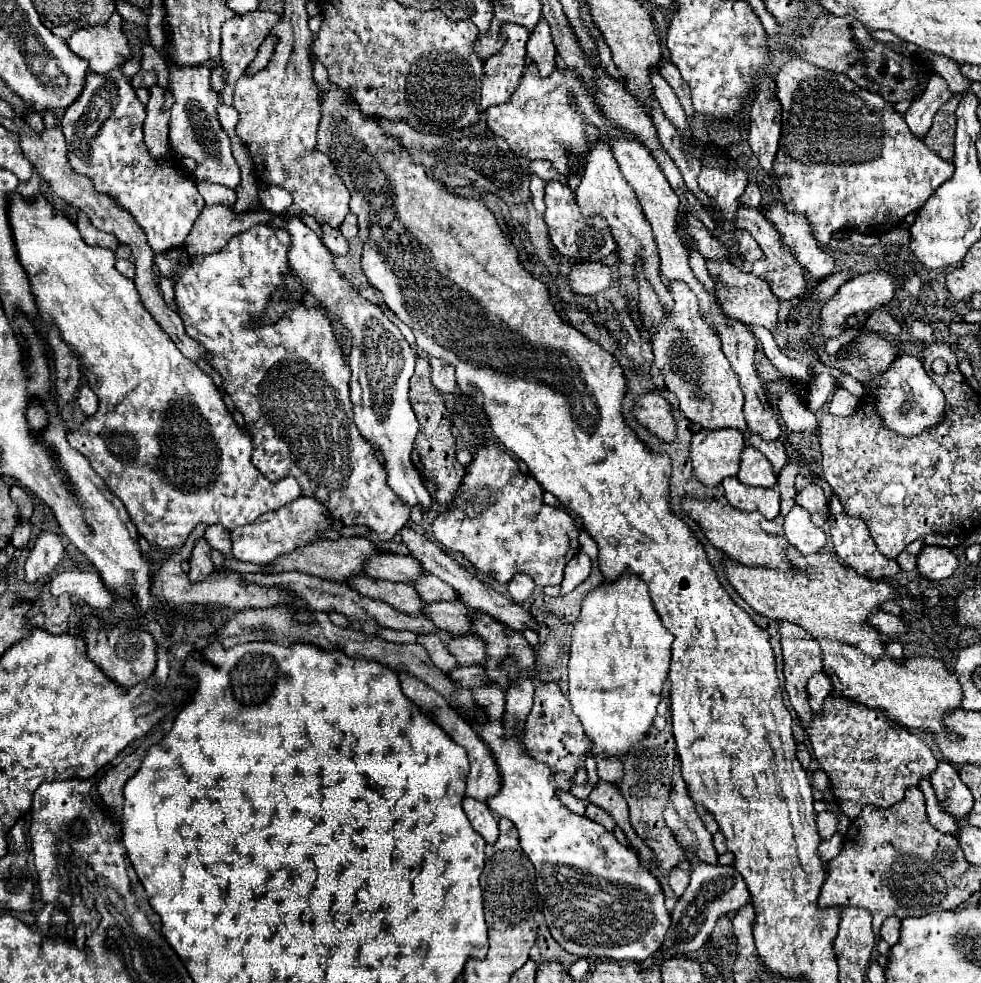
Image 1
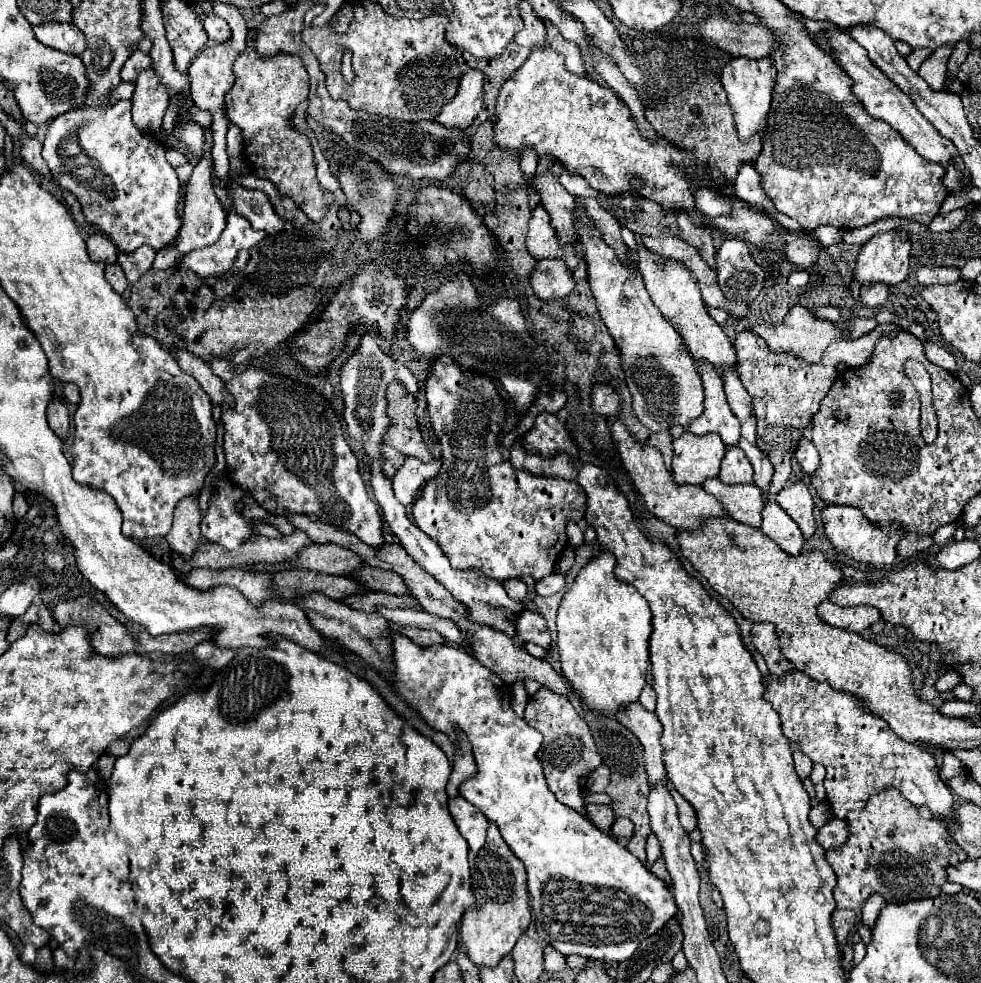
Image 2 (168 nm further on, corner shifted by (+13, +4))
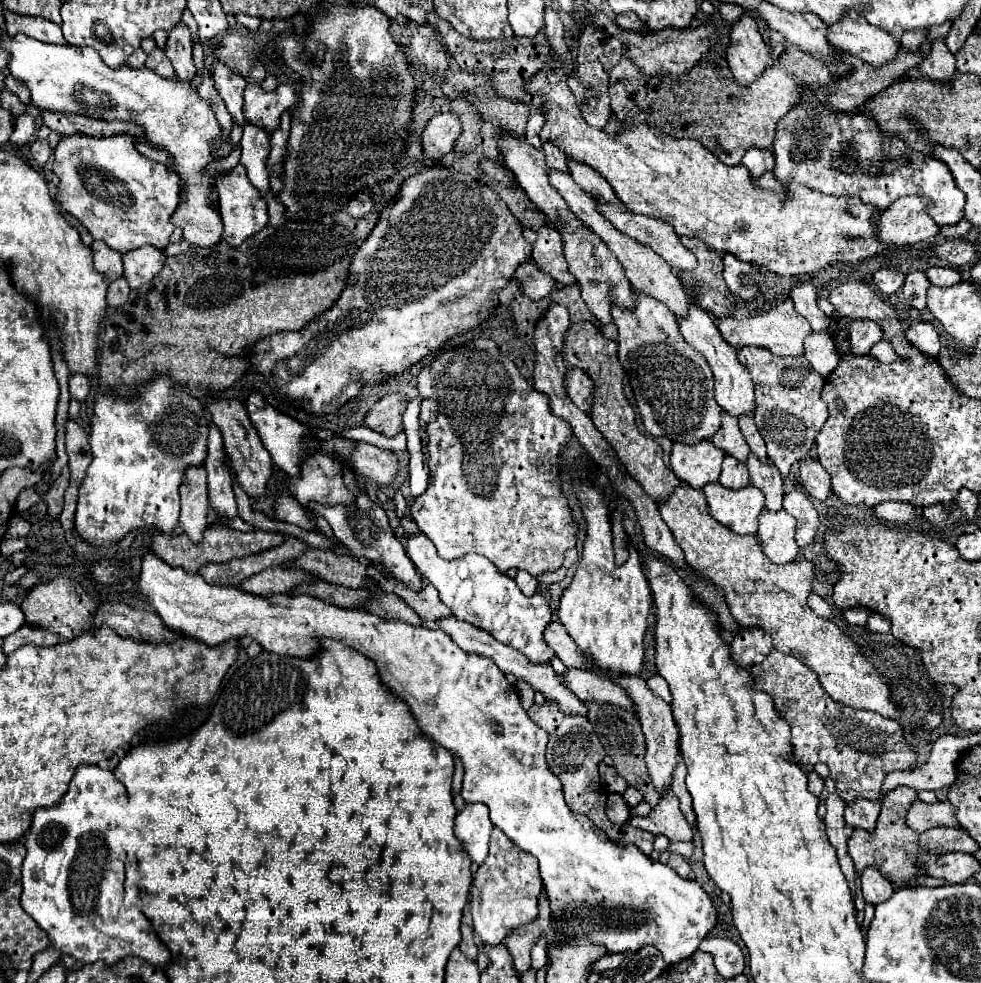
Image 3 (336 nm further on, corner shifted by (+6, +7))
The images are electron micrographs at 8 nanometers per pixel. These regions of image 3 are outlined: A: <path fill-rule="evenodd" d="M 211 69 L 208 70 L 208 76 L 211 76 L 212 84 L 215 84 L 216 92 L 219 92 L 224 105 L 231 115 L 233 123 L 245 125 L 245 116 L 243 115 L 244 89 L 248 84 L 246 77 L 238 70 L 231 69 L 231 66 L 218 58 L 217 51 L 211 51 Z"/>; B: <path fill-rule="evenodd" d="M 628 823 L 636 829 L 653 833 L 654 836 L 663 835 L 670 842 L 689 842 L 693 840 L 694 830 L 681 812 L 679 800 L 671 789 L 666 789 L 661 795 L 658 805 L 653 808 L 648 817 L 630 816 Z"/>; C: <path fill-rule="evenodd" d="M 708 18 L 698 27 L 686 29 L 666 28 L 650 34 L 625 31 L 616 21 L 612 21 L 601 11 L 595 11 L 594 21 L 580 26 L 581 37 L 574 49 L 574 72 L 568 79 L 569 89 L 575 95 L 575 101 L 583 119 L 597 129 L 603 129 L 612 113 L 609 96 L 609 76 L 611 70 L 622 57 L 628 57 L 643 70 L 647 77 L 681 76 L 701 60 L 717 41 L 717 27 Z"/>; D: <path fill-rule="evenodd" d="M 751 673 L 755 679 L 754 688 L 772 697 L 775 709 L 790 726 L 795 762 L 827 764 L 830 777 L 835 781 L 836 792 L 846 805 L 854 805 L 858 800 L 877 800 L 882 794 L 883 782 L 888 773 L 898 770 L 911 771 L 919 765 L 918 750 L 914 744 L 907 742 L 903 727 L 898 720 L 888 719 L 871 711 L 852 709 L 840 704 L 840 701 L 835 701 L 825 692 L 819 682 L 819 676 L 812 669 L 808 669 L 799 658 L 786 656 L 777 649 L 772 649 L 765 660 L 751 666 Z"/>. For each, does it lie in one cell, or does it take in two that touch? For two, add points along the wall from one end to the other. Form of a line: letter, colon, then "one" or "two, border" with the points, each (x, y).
A: one
B: one
C: one
D: one

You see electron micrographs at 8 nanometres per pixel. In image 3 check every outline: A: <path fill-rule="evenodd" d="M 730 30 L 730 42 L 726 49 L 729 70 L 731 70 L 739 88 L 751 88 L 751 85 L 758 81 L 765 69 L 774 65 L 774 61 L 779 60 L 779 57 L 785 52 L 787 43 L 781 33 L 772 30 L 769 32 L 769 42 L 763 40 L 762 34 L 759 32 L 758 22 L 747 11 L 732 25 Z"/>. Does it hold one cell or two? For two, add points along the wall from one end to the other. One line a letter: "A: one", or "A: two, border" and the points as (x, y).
A: one

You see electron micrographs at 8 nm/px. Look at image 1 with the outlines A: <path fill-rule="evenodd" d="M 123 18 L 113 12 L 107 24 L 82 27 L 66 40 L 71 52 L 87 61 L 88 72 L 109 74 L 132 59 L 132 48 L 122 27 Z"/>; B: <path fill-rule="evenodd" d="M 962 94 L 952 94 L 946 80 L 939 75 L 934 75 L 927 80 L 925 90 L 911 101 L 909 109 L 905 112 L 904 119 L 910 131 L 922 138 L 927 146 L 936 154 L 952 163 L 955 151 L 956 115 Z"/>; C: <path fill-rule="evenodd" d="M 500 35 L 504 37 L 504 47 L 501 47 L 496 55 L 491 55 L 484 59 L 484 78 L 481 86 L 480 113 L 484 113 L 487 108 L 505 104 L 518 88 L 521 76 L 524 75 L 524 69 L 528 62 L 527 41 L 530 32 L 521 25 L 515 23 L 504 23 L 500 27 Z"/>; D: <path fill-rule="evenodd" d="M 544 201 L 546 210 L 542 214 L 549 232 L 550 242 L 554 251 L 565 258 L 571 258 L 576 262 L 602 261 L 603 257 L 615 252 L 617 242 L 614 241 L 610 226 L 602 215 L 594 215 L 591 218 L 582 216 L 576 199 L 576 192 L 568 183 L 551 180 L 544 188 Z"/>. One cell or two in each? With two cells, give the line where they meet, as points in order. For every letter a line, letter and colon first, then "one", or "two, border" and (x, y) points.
A: one
B: two, border (952, 94), (934, 114), (930, 128), (923, 139)
C: one
D: one

